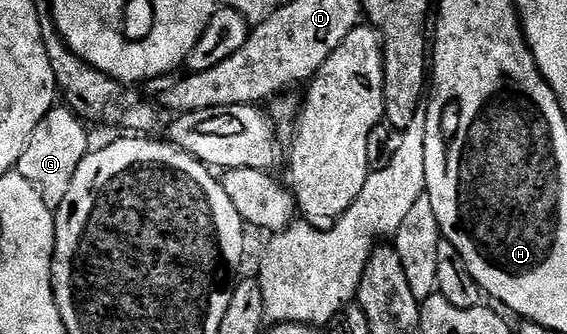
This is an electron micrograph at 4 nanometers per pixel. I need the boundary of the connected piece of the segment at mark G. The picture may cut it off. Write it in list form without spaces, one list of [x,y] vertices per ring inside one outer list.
[[[56,106],[37,122],[37,130],[29,138],[25,150],[21,154],[17,171],[21,178],[25,178],[41,194],[45,206],[52,210],[65,202],[65,194],[69,194],[69,186],[73,182],[73,174],[77,174],[77,166],[86,158],[89,145],[87,145],[87,128],[81,117],[66,106]]]

